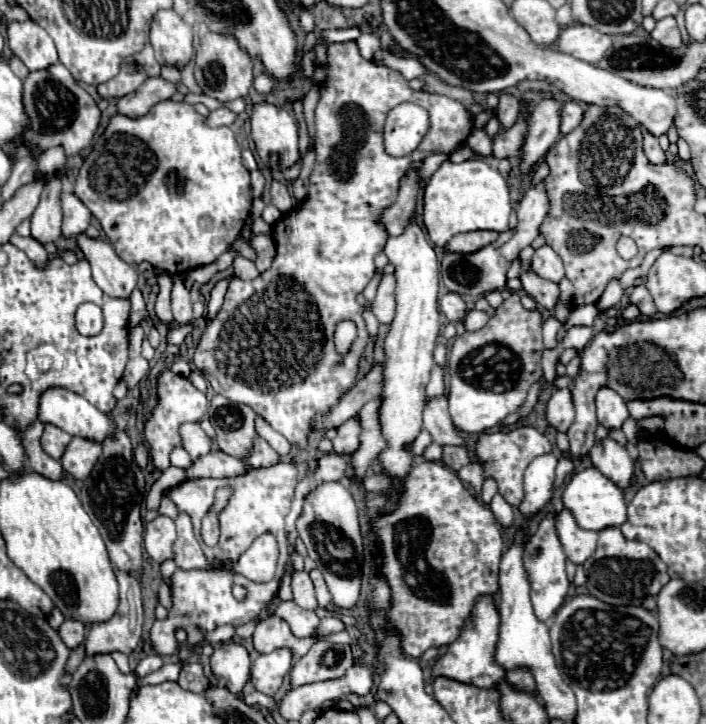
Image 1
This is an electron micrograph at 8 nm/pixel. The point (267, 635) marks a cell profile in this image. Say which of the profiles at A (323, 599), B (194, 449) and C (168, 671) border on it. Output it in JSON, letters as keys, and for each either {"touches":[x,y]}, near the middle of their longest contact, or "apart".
{"A":"apart","B":"apart","C":"apart"}

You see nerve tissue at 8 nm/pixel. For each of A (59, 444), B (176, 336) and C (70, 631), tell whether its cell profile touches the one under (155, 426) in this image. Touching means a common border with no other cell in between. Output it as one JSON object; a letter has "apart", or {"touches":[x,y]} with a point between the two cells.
{"A":"apart","B":"apart","C":"apart"}

